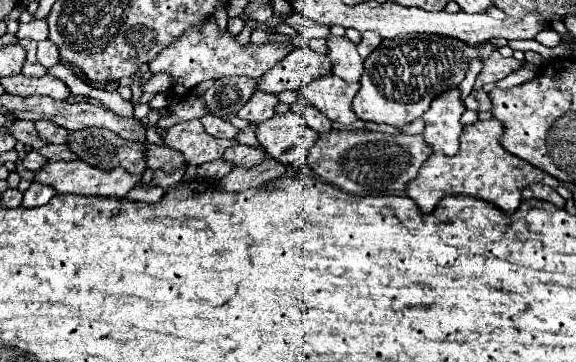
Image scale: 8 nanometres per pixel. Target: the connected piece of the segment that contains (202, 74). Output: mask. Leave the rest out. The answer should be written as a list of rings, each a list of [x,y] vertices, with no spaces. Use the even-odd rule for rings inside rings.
[[[208,17],[206,23],[198,23],[196,27],[190,27],[172,43],[172,47],[166,47],[152,63],[150,71],[152,73],[168,73],[172,77],[172,93],[178,97],[188,95],[196,85],[208,79],[220,79],[226,75],[246,75],[260,79],[266,71],[270,71],[280,59],[284,59],[294,45],[290,41],[286,43],[262,43],[262,45],[240,45],[234,35],[228,31],[220,31],[218,23],[214,17]]]

